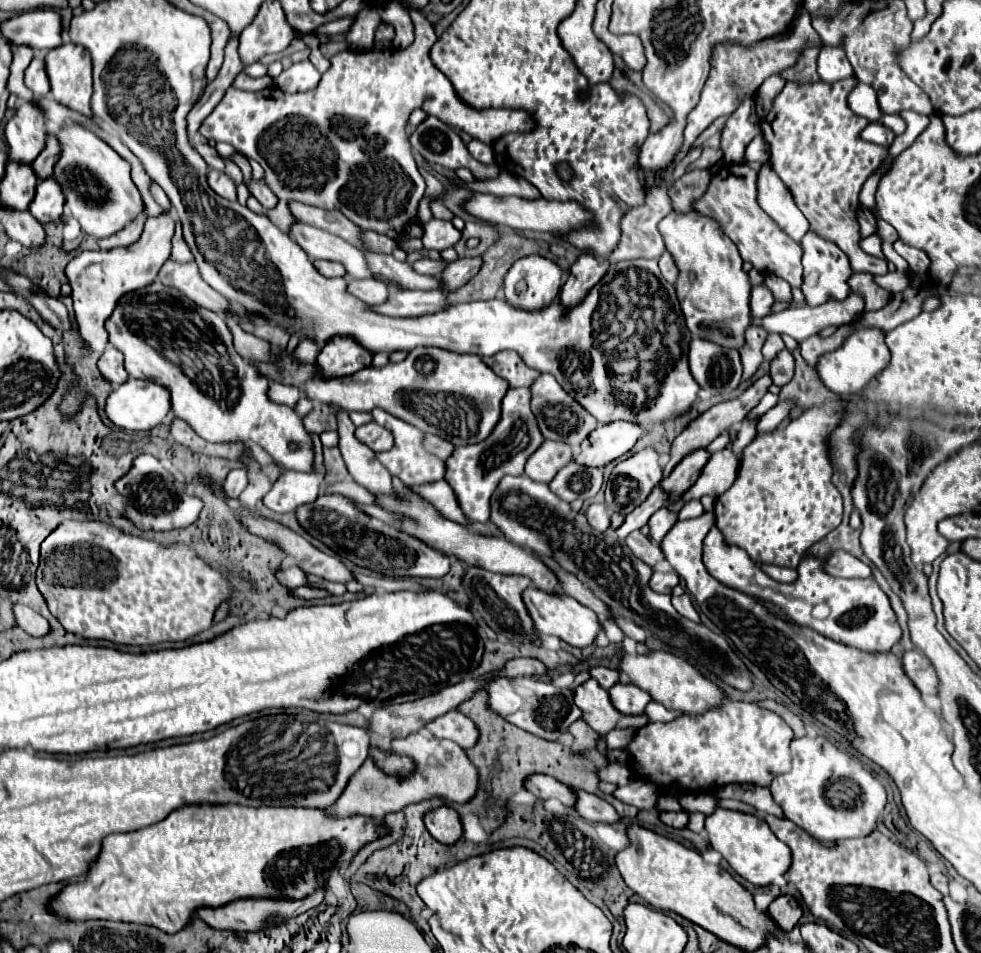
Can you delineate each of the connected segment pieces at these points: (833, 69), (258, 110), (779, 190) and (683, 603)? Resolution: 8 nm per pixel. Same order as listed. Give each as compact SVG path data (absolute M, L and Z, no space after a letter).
M823 44L819 60L817 60L817 72L821 82L833 84L837 80L849 78L853 74L853 68L845 56L845 50L839 46L827 46Z
M411 12L411 20L415 24L415 42L405 50L345 50L331 58L331 68L323 74L319 86L309 92L287 94L277 86L267 86L259 92L229 88L215 110L203 120L199 128L201 136L215 142L227 142L239 154L263 166L265 182L279 198L279 206L269 210L267 216L287 236L291 236L291 226L297 222L293 212L289 212L291 202L323 210L339 210L359 228L375 230L379 234L403 232L405 224L417 218L417 208L423 224L431 220L431 198L423 198L425 182L411 156L411 144L405 134L405 124L415 108L437 116L453 128L465 130L485 144L493 144L493 140L509 132L531 132L535 128L535 120L525 110L475 110L465 104L445 74L439 72L429 58L429 52L438 39L433 25L421 16L421 12Z
M765 162L757 176L757 202L759 206L797 242L807 232L807 220L793 202L791 192L779 180L777 172Z
M689 594L673 596L673 598L671 598L671 602L673 602L675 610L677 610L681 616L685 616L685 618L689 618L689 620L693 620L693 622L699 622L699 614L695 612L695 608L693 608L693 602L691 602Z

